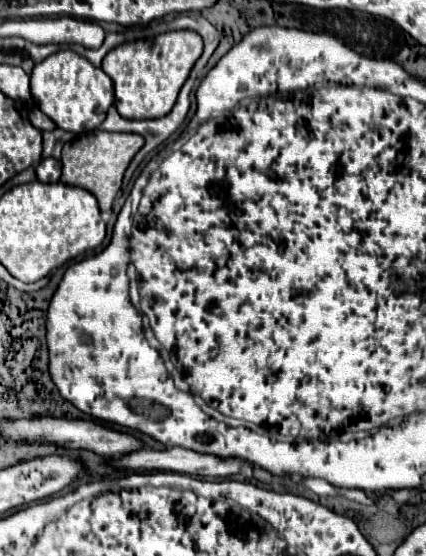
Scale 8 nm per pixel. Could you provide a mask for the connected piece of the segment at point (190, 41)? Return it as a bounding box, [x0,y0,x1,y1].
[103,31,203,119]

